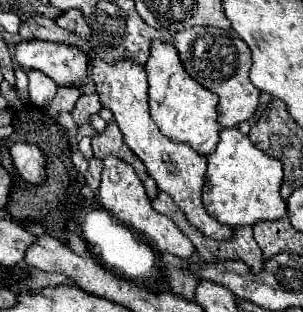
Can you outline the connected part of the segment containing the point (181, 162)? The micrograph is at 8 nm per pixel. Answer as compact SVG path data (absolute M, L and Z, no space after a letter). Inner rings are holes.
M31 16L31 18L21 20L19 34L23 36L23 40L51 40L51 42L61 42L61 44L79 48L89 60L89 66L91 66L89 78L95 82L101 104L113 112L113 118L123 132L125 144L145 164L149 176L157 182L157 188L167 192L175 200L175 204L185 212L187 220L193 226L197 226L205 236L215 238L215 240L223 240L223 238L231 236L231 226L221 224L215 218L211 218L201 204L201 188L203 188L203 178L205 178L205 168L207 168L205 156L195 152L189 144L179 144L175 140L167 140L167 136L163 136L163 132L159 132L157 124L151 120L149 110L147 110L147 88L149 86L147 86L145 68L141 64L135 64L133 60L127 60L127 58L119 58L115 64L107 64L97 58L91 42L87 38L75 36L73 32L63 30L57 24L43 26L43 16Z

